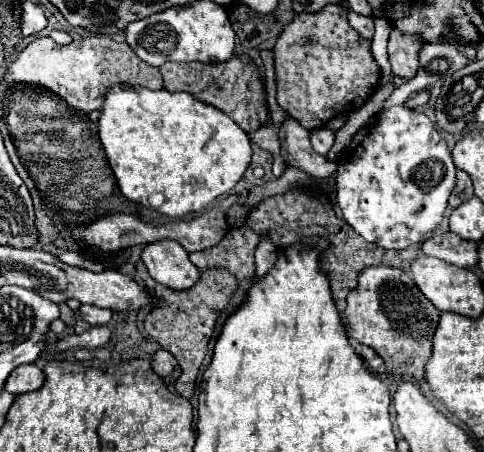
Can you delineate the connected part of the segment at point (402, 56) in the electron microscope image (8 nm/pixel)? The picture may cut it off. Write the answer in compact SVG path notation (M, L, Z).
M394 27L388 39L388 57L392 73L398 77L412 79L418 71L418 53L422 45L424 39L418 33L402 33Z

